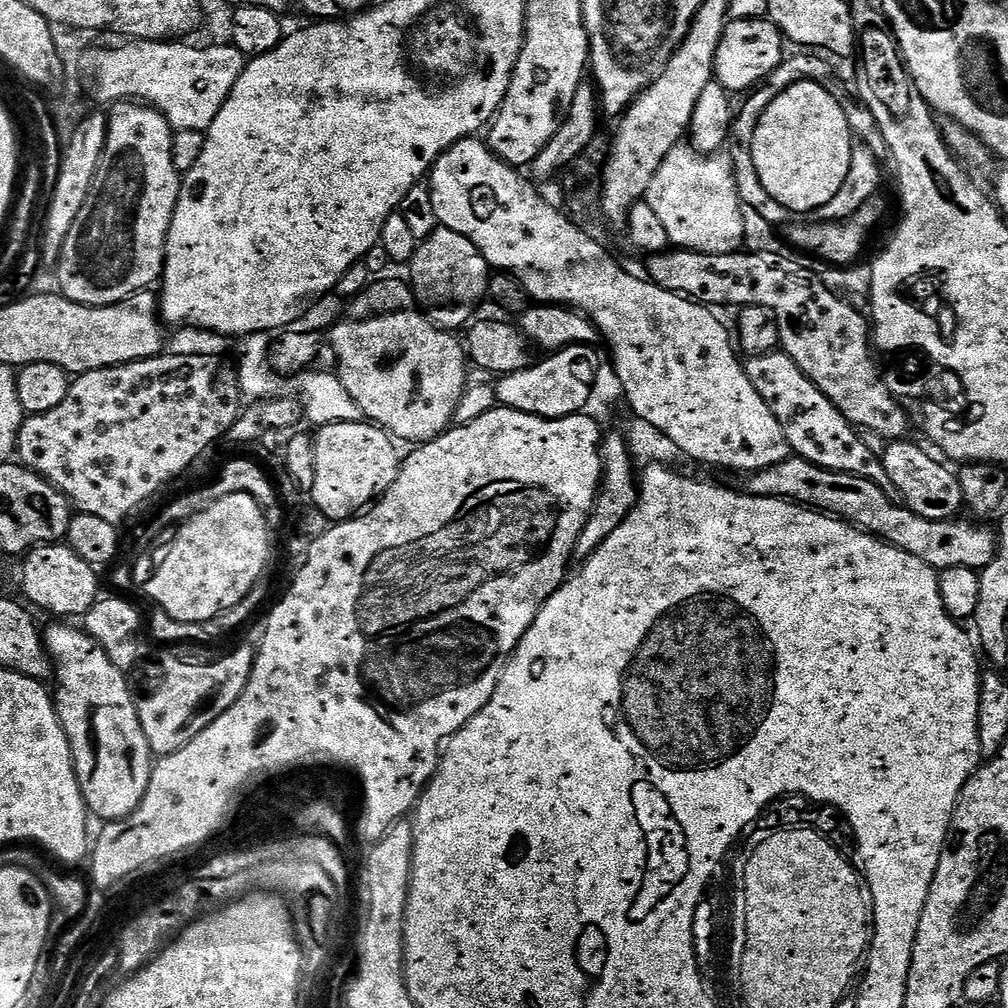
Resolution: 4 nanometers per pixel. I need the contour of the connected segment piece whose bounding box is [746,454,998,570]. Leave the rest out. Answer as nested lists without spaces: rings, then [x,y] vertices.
[[[795,454],[789,455],[787,460],[778,462],[778,466],[770,466],[761,472],[751,473],[747,480],[747,495],[776,496],[780,500],[790,500],[794,504],[803,504],[806,508],[814,508],[817,512],[836,517],[837,520],[847,520],[849,524],[865,532],[870,532],[874,536],[879,536],[887,544],[893,544],[898,550],[906,550],[906,554],[914,554],[914,558],[922,558],[922,562],[926,562],[931,568],[937,570],[946,568],[983,570],[996,556],[997,533],[993,529],[991,532],[988,526],[983,523],[973,522],[971,519],[968,519],[968,521],[956,518],[951,520],[927,520],[922,518],[922,514],[914,514],[914,510],[910,510],[906,506],[890,502],[890,498],[886,498],[886,494],[882,494],[882,490],[878,490],[878,486],[874,486],[872,480],[845,472],[826,470],[822,466],[818,466],[809,460],[803,460],[801,456]]]

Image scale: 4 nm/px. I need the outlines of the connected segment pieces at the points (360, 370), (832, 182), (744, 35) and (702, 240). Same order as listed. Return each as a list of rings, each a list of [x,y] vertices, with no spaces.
[[[388,279],[373,283],[355,297],[354,304],[358,315],[380,313],[377,316],[368,316],[365,320],[355,320],[354,317],[348,316],[345,320],[338,321],[332,328],[332,352],[336,355],[335,367],[338,369],[342,386],[346,386],[350,398],[358,402],[365,417],[397,441],[409,440],[409,445],[419,446],[441,436],[455,421],[458,402],[470,383],[470,361],[465,345],[461,341],[459,344],[452,337],[455,335],[451,331],[432,323],[423,311],[413,307],[411,287],[405,281],[403,284],[400,280]]]
[[[803,80],[778,94],[778,98],[766,106],[766,114],[762,114],[754,130],[754,162],[751,167],[756,171],[768,200],[778,202],[792,214],[815,213],[826,206],[838,190],[842,190],[842,182],[846,182],[846,174],[850,170],[853,143],[852,127],[839,102],[822,86]]]
[[[768,18],[729,19],[716,55],[715,83],[720,84],[730,94],[747,93],[766,79],[780,65],[780,61],[785,59],[784,46],[786,47],[784,36]]]
[[[677,146],[662,158],[662,166],[658,166],[658,174],[650,181],[646,199],[658,213],[669,245],[706,254],[741,251],[744,243],[742,197],[735,171],[737,169],[726,154],[705,154],[691,146]]]

